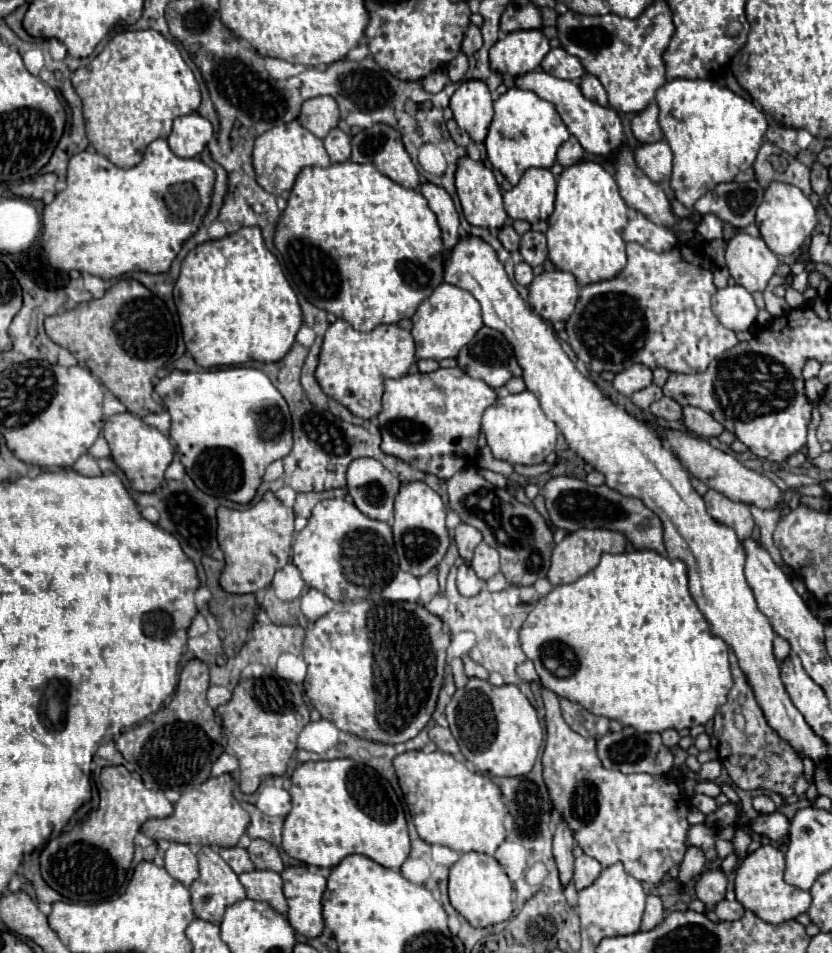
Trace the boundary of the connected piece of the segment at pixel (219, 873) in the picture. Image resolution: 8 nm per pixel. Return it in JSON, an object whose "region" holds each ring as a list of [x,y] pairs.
{"region":[[[203,846],[197,854],[197,860],[199,860],[199,878],[191,884],[191,904],[193,904],[193,912],[197,918],[203,918],[203,920],[209,920],[213,924],[221,924],[221,918],[223,918],[223,912],[227,906],[239,902],[239,900],[245,900],[247,894],[245,894],[245,888],[243,884],[239,882],[237,874],[231,870],[231,866],[217,854],[213,852],[209,846]]]}

